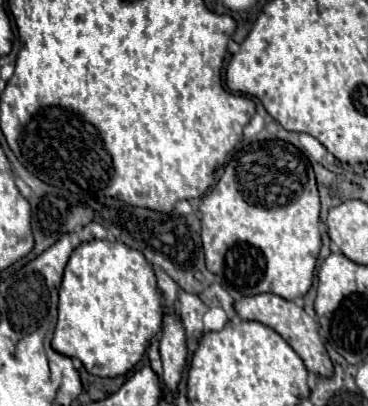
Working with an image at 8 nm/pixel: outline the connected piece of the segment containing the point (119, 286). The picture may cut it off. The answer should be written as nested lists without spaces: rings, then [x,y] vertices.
[[[91,240],[75,248],[65,266],[63,282],[59,288],[59,318],[51,346],[63,356],[79,358],[85,370],[93,376],[123,376],[137,366],[149,346],[149,340],[161,330],[161,316],[163,306],[157,290],[157,280],[145,256],[139,250],[125,246],[123,242]]]

